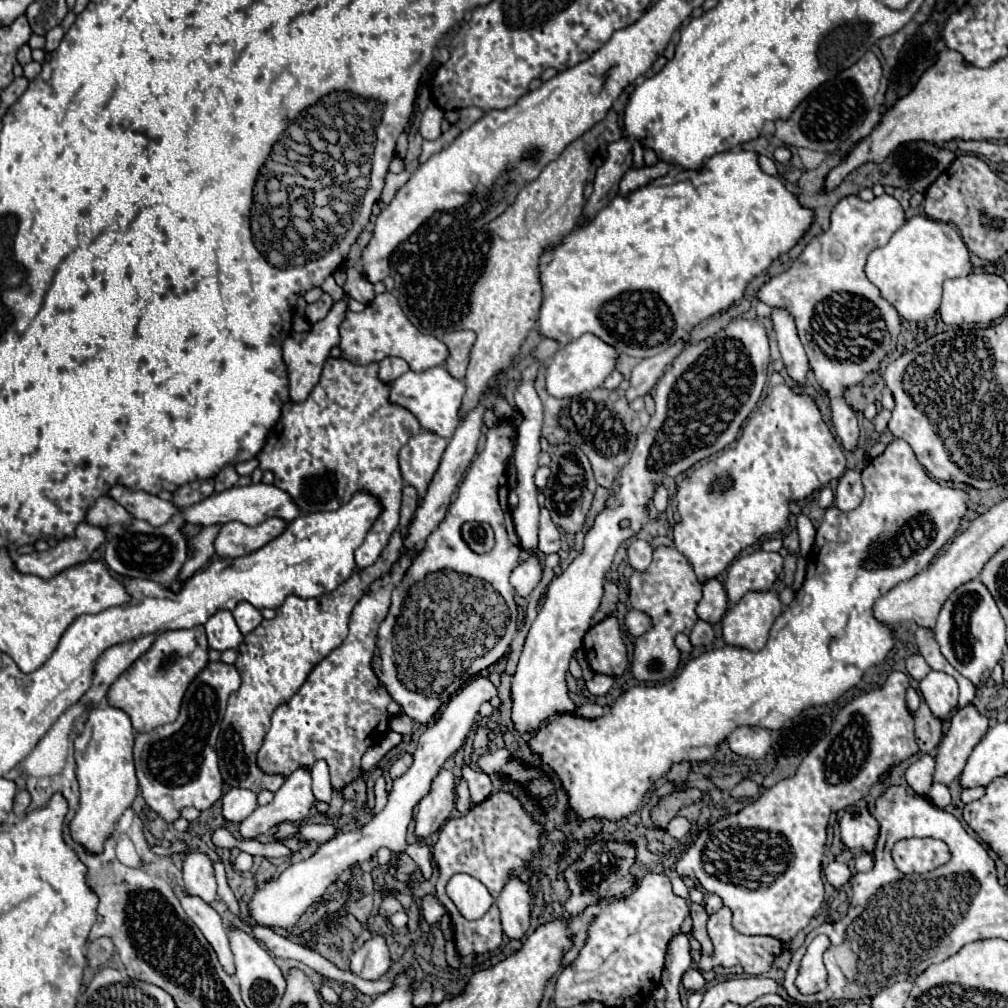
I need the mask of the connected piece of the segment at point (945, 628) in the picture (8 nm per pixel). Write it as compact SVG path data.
M978 579L964 583L948 597L938 615L934 633L948 663L974 685L982 685L990 677L992 669L1000 663L1002 651L1006 647L1006 623L1002 619L1002 613L998 611L988 587Z

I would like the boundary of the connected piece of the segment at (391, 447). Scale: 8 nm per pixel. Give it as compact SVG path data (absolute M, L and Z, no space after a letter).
M328 359L324 363L324 371L320 383L314 387L310 397L304 403L288 401L282 406L280 421L268 433L264 449L258 453L258 467L262 471L274 473L274 485L284 489L296 505L300 505L300 513L318 513L318 511L336 511L342 503L350 501L354 493L364 491L374 495L380 501L382 513L374 521L368 531L364 543L356 549L356 565L360 569L372 565L380 551L384 549L390 533L398 525L400 517L400 499L402 499L402 475L398 469L398 451L400 447L416 433L422 431L420 423L402 407L388 403L388 385L382 385L378 379L378 365L352 365L346 359Z

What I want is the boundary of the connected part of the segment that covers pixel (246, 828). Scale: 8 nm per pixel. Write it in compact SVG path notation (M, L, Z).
M296 769L290 777L286 777L284 785L276 791L276 797L270 805L256 807L250 817L246 817L238 833L244 839L254 839L266 835L280 821L302 821L306 819L314 795L312 795L312 779L306 769Z

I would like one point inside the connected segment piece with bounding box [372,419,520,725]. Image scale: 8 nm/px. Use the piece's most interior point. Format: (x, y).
(453, 615)

